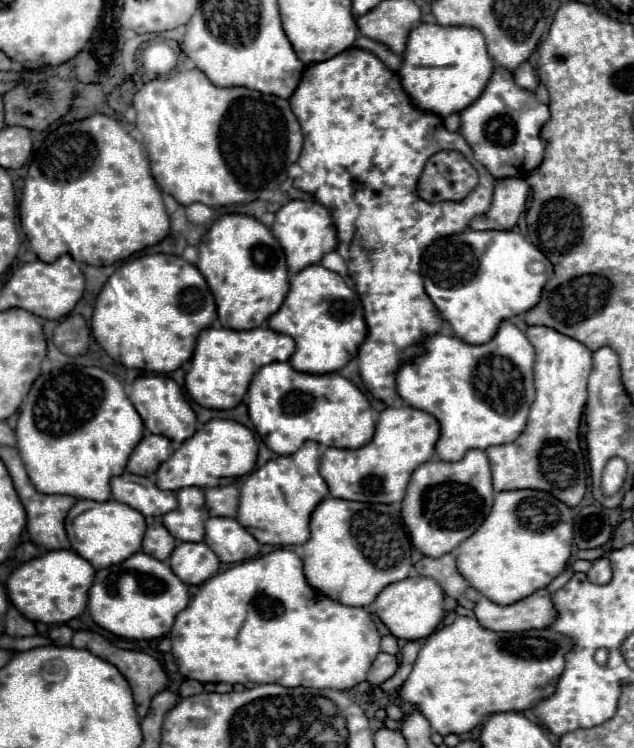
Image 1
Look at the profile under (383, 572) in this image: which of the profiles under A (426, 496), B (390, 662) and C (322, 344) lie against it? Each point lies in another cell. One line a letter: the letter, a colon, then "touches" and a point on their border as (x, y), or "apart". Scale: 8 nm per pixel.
A: touches (405, 528)
B: apart
C: apart

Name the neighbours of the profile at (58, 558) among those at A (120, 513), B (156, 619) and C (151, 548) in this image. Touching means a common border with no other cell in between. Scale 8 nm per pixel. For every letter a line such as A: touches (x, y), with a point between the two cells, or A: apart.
A: touches (83, 558)
B: touches (89, 590)
C: apart

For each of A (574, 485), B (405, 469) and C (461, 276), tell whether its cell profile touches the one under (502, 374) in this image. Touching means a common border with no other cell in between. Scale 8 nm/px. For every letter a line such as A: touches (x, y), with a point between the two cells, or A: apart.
A: touches (532, 401)
B: touches (433, 417)
C: touches (483, 342)

